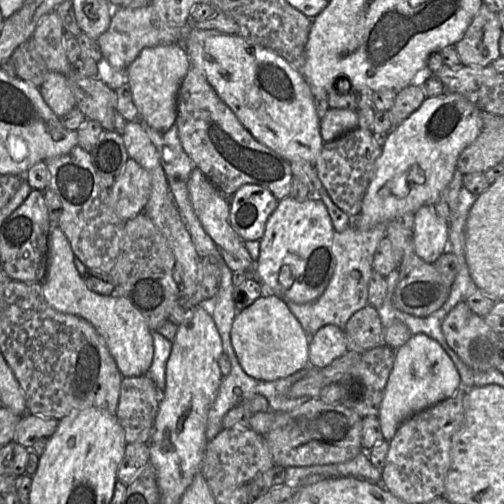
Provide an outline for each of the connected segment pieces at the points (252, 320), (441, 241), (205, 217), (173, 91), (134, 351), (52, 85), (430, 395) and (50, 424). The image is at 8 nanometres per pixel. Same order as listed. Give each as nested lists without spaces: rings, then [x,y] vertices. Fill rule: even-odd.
[[[264,294],[252,305],[237,312],[231,330],[231,342],[244,372],[258,380],[274,381],[291,376],[309,366],[309,337],[288,305],[274,294]]]
[[[424,205],[415,212],[414,253],[433,264],[448,250],[449,224],[440,218],[433,205]]]
[[[196,167],[190,174],[187,188],[193,210],[206,234],[212,239],[216,246],[220,250],[234,251],[241,245],[244,245],[244,241],[238,236],[229,223],[229,197],[223,195]]]
[[[178,44],[144,48],[127,69],[133,103],[139,116],[158,132],[167,132],[177,116],[177,95],[191,61],[186,51]]]
[[[53,224],[49,233],[47,273],[45,279],[41,283],[46,301],[59,312],[73,314],[89,322],[104,338],[109,352],[124,378],[148,374],[148,370],[153,360],[154,347],[152,331],[147,322],[124,297],[116,295],[103,296],[88,289],[75,267],[74,259],[75,255],[67,237],[57,224]]]
[[[47,72],[39,90],[45,102],[59,118],[64,117],[76,107],[70,83],[67,77],[61,73]]]
[[[426,334],[412,335],[395,351],[394,366],[378,415],[384,440],[389,442],[409,417],[451,398],[462,387],[459,372],[451,358],[437,341]]]
[[[26,413],[16,427],[13,441],[28,449],[42,438],[49,439],[58,424],[59,420],[55,418]]]

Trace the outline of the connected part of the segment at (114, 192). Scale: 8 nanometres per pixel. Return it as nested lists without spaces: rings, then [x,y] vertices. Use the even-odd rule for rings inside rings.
[[[129,158],[121,176],[109,189],[110,206],[126,222],[144,213],[150,188],[151,180],[148,171]]]

